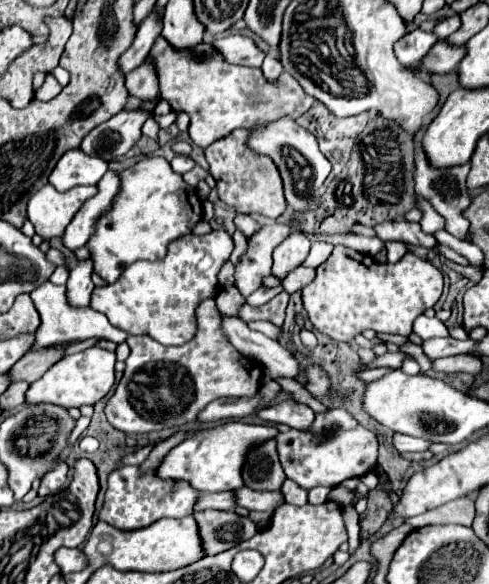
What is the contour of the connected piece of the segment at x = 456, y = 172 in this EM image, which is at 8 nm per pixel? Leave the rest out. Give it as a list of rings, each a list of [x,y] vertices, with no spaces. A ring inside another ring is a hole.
[[[419,144],[415,148],[415,188],[417,188],[417,194],[421,194],[443,218],[445,218],[445,230],[457,238],[465,238],[467,230],[469,230],[469,220],[463,216],[463,212],[471,206],[471,200],[473,196],[469,194],[467,186],[465,186],[465,180],[467,180],[467,172],[469,172],[469,166],[463,164],[463,166],[451,166],[451,168],[433,168],[425,156],[425,150],[423,146]]]

